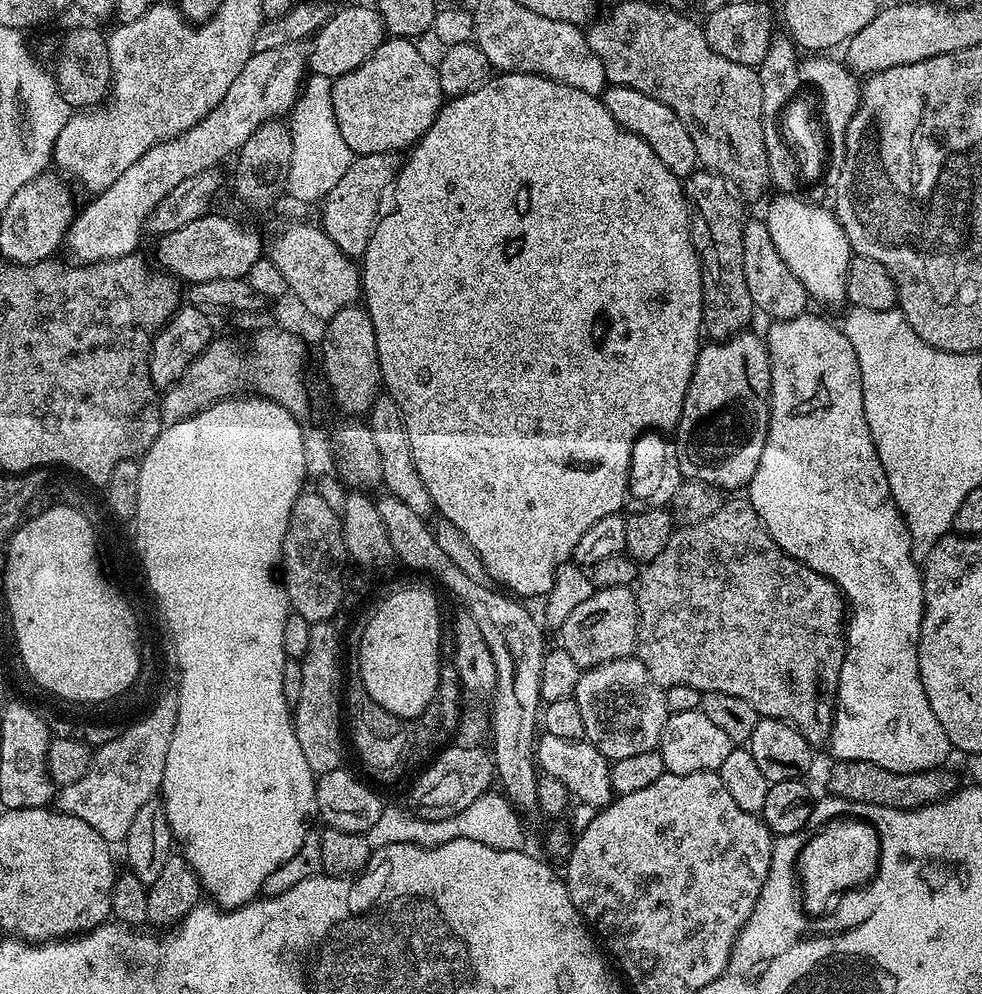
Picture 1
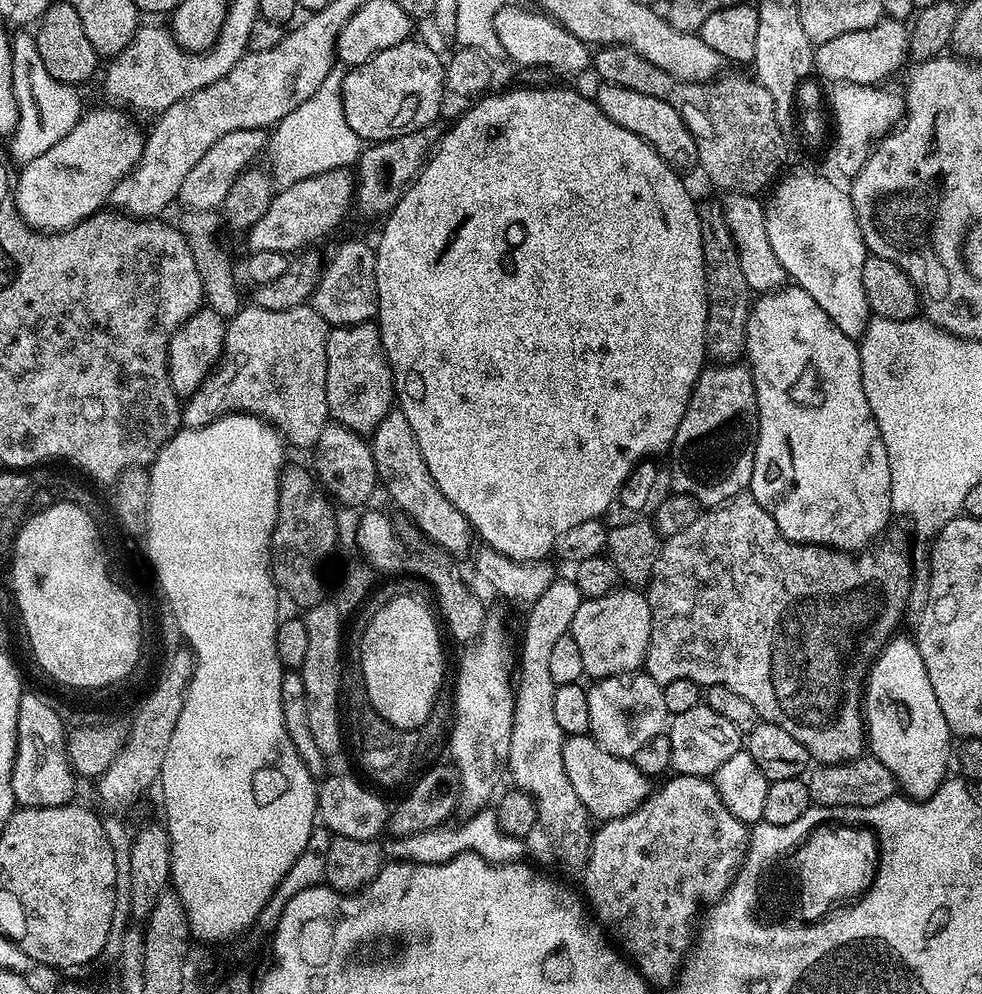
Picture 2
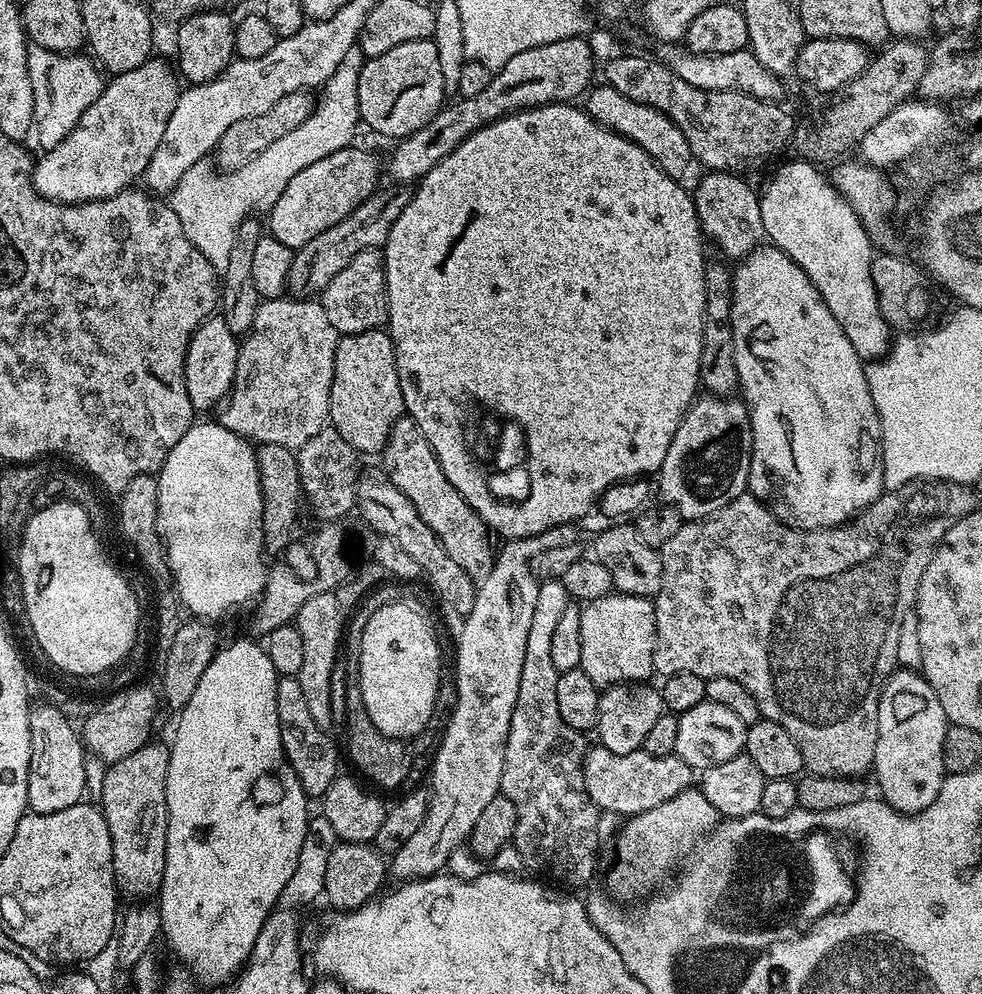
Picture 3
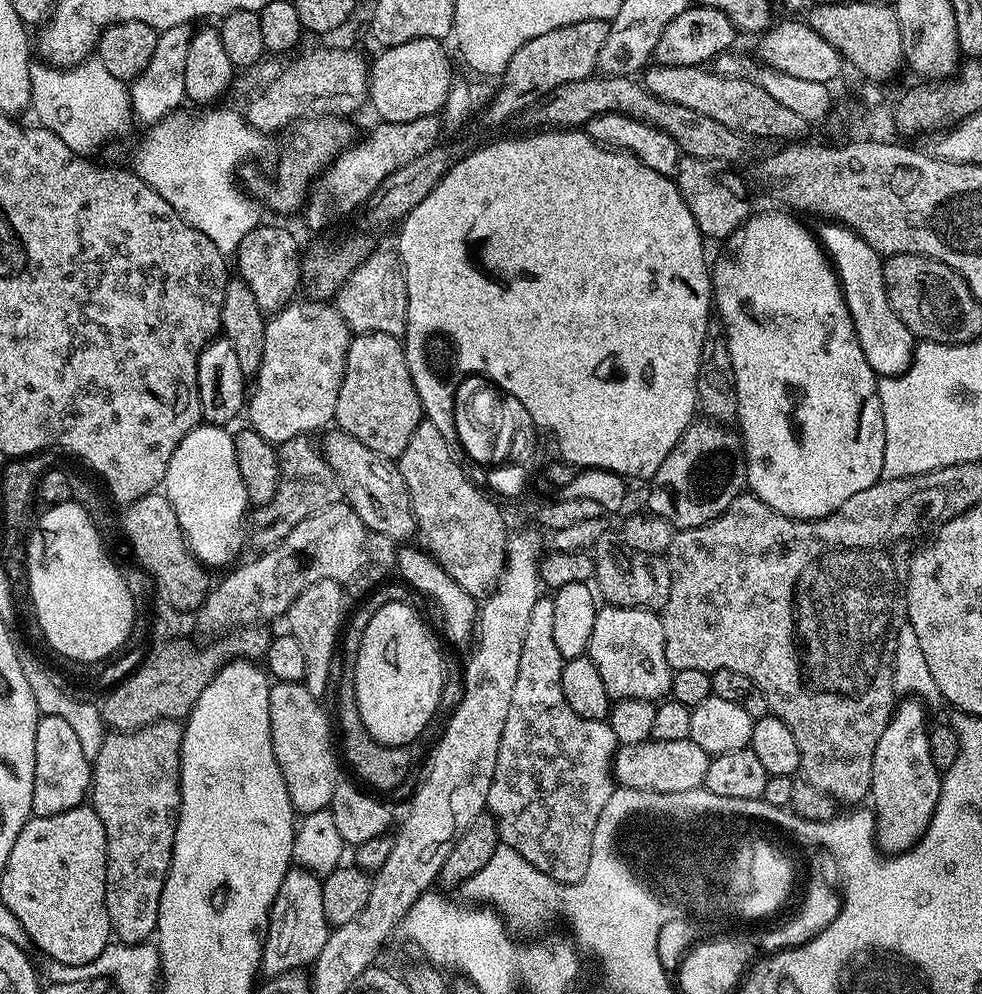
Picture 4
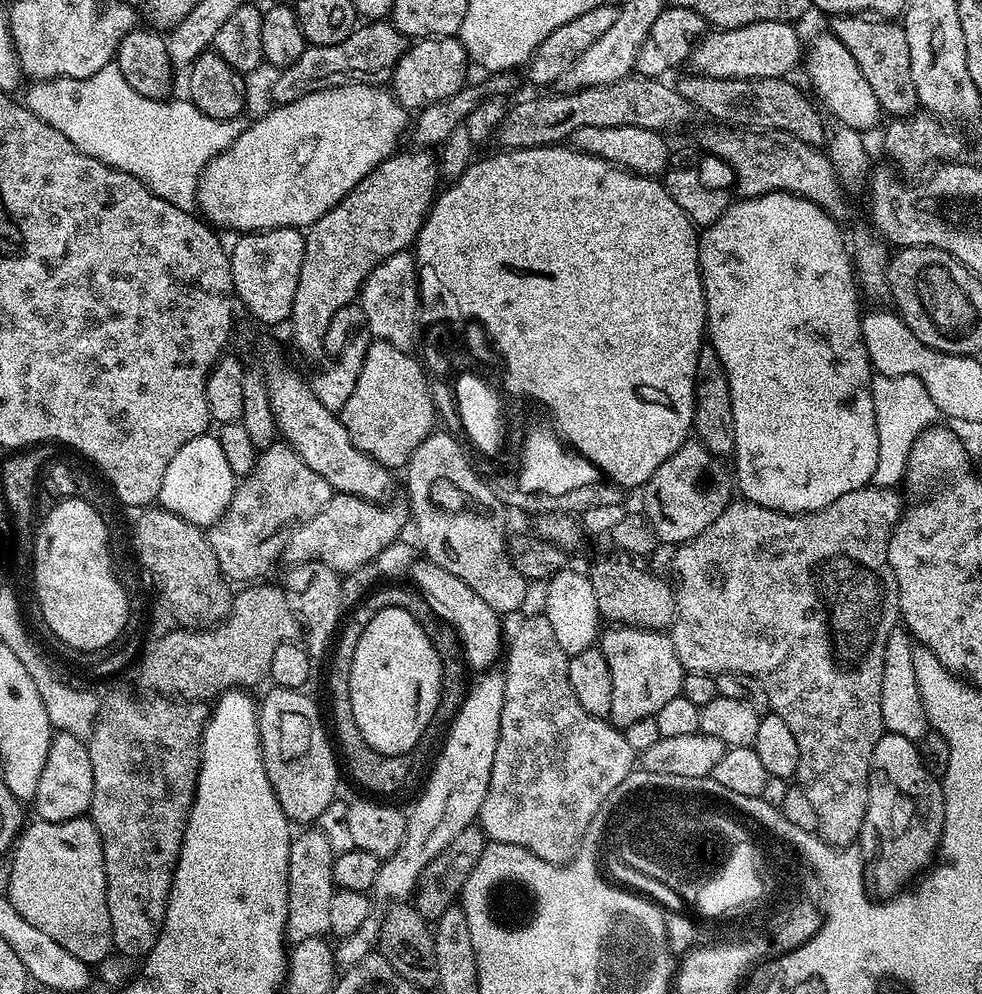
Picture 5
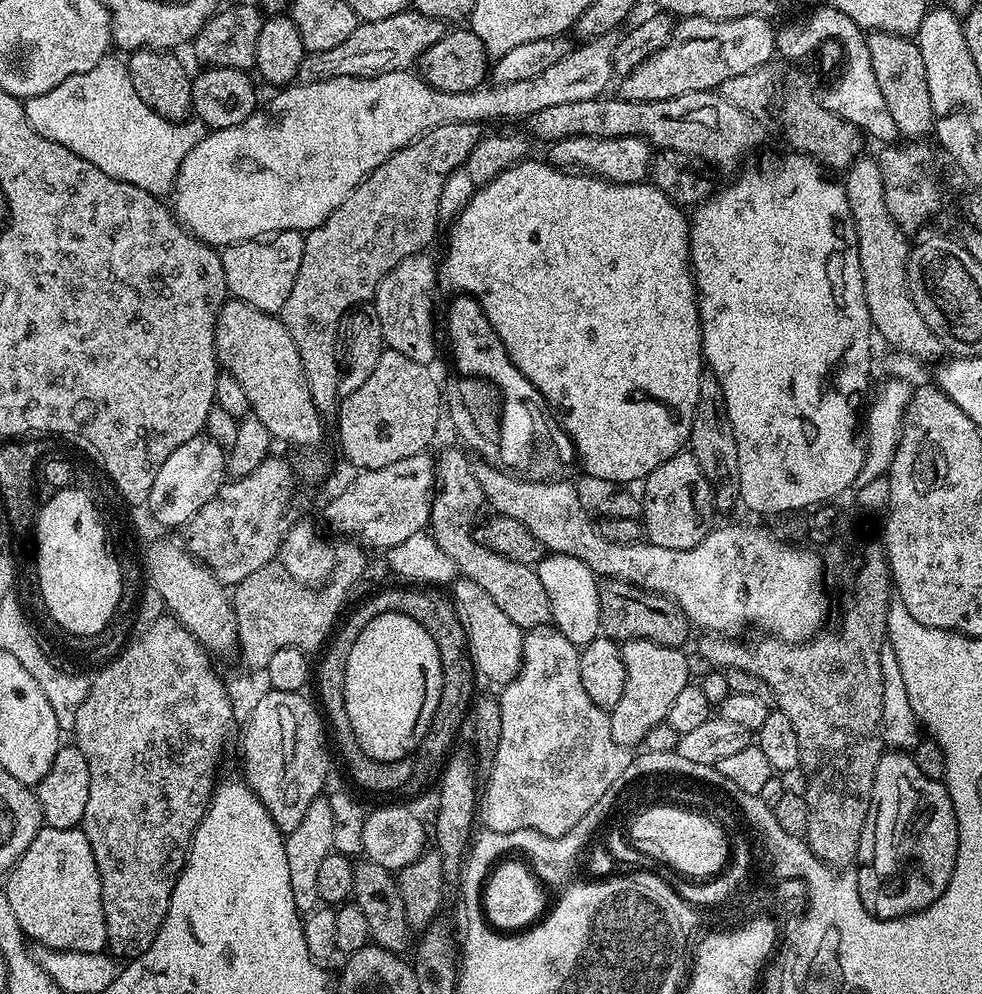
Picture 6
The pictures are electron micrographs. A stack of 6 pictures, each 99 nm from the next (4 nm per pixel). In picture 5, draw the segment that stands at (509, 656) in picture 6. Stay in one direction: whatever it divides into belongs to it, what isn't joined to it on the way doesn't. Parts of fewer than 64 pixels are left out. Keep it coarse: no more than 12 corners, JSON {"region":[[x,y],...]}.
{"region":[[420,558],[411,583],[455,630],[469,669],[506,644],[501,613],[450,570]]}

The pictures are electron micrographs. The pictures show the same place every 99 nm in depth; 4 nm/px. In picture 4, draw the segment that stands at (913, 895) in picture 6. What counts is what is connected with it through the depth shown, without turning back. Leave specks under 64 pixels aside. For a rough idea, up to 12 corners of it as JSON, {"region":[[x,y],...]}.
{"region":[[901,699],[874,750],[884,854],[924,837],[940,801],[928,716]]}

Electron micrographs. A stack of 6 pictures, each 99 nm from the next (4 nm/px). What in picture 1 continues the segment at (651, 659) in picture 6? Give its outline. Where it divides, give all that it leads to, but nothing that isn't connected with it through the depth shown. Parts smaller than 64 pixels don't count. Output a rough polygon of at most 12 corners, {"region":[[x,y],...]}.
{"region":[[631,587],[596,588],[558,629],[583,670],[636,651]]}

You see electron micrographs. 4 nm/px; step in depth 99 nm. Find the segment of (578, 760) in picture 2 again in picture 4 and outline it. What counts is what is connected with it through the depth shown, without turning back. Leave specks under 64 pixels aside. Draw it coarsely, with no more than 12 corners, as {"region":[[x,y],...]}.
{"region":[[691,740],[624,746],[614,761],[621,788],[704,786],[709,755]]}

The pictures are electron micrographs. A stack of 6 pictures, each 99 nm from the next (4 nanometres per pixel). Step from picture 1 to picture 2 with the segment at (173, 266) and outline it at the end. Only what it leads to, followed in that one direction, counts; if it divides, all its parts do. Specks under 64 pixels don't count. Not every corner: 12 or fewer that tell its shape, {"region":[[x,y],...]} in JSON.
{"region":[[348,168],[280,188],[248,229],[252,252],[330,235],[353,207]]}

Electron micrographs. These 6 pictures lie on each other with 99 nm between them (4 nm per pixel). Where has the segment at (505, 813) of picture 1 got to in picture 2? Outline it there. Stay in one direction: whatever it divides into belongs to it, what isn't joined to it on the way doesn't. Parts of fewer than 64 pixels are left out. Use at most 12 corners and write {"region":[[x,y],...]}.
{"region":[[495,811],[465,824],[392,836],[396,862],[441,864],[462,853],[504,862],[518,840]]}

